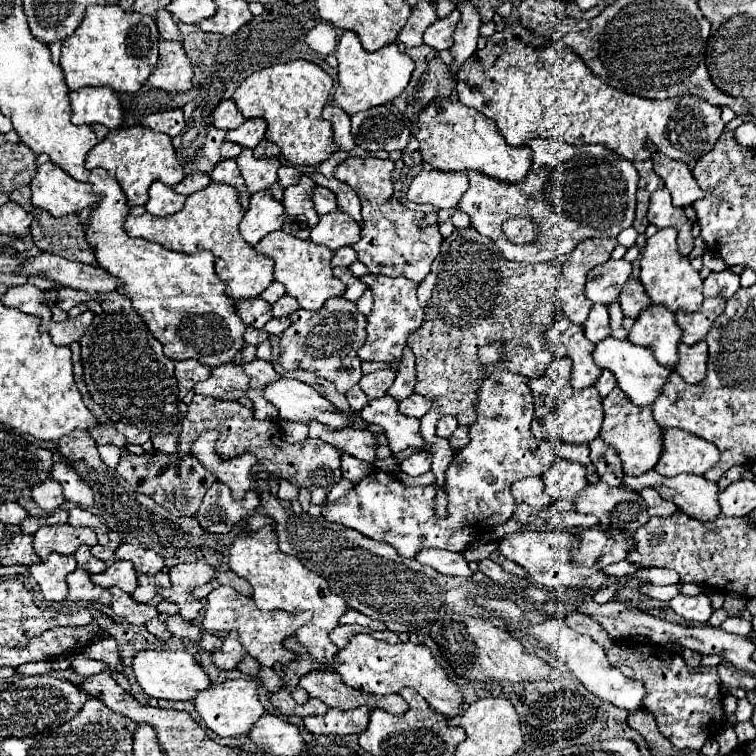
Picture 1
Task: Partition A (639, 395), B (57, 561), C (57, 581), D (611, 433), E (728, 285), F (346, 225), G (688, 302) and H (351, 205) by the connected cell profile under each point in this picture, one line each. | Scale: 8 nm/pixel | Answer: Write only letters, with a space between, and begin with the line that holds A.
A
B C
D
E
F
G
H

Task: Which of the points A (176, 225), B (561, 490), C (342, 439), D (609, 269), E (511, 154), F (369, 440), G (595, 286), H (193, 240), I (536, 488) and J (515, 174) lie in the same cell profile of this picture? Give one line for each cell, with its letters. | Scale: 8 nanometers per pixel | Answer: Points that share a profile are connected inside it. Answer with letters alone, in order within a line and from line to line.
A H
B
C F
D G
E J
I

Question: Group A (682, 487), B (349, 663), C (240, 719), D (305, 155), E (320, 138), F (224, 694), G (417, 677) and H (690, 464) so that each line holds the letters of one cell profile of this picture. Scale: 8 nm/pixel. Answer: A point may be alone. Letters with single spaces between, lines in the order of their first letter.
A
B G
C F
D E
H

